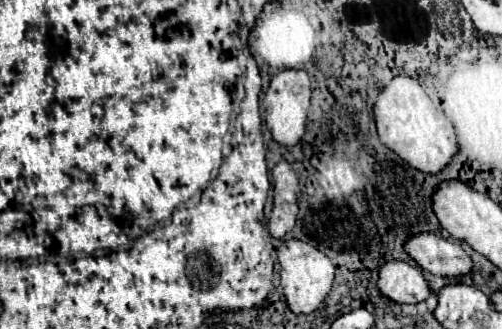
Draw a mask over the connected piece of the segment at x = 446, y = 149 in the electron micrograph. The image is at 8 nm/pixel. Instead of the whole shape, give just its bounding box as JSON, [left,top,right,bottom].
[373,77,457,173]

